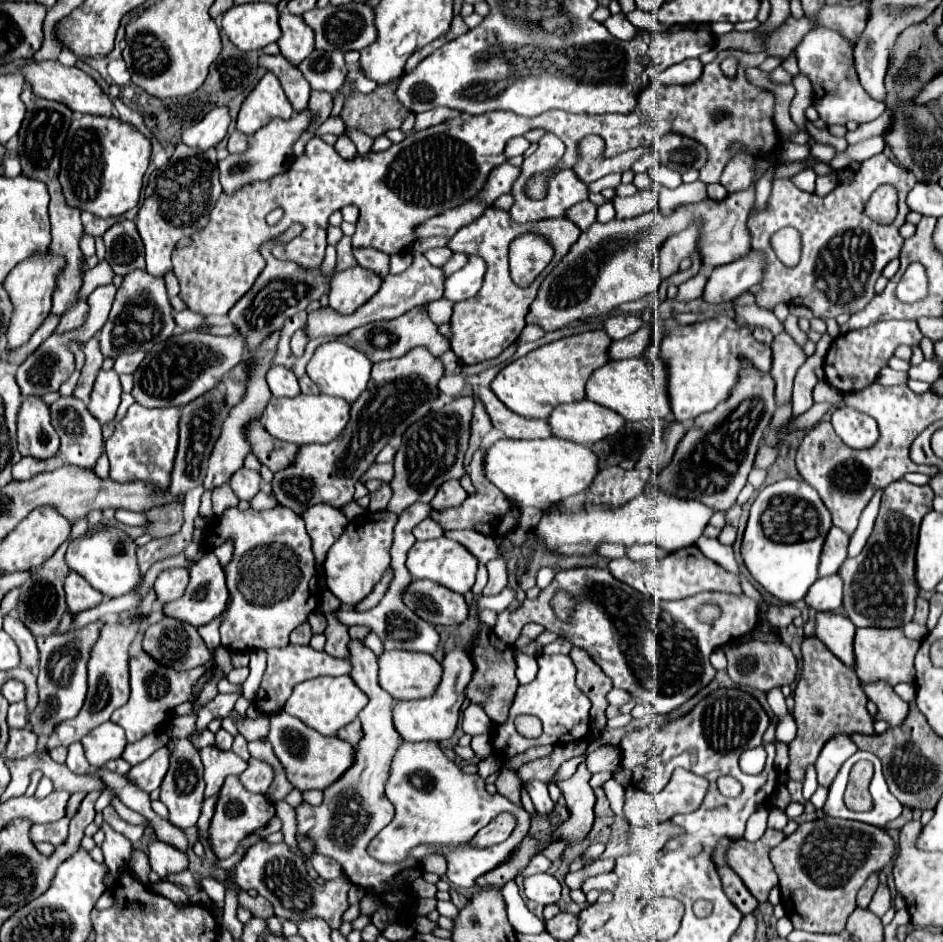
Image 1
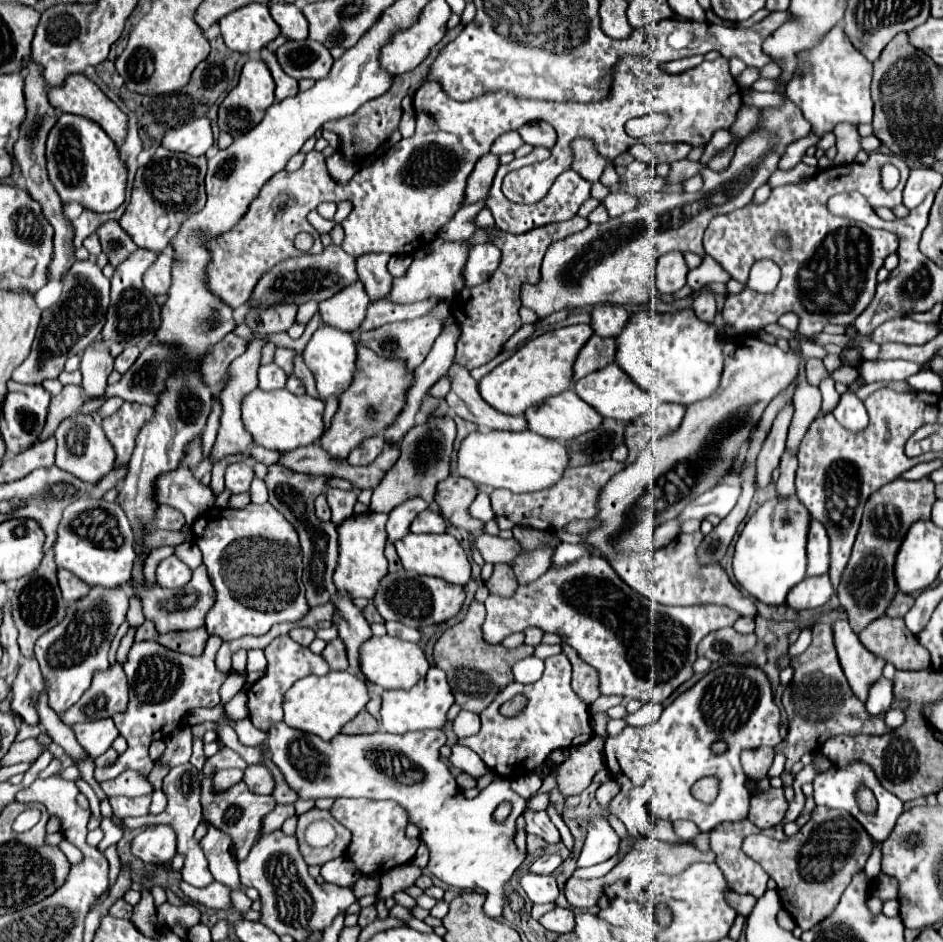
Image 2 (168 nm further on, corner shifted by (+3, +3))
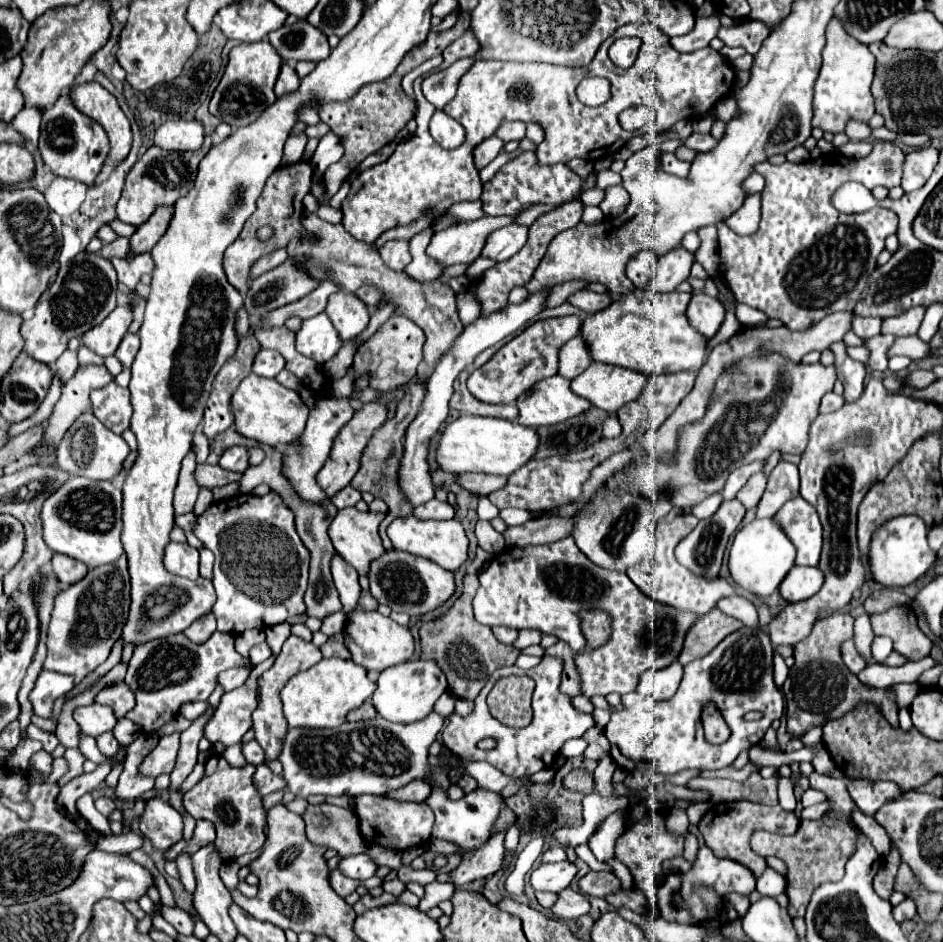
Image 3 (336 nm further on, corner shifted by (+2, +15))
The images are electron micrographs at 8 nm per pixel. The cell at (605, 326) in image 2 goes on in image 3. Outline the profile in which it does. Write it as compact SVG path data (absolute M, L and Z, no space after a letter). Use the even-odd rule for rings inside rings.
M588 289L578 291L578 293L568 297L568 303L572 303L574 307L578 307L578 309L582 309L586 313L596 313L596 311L606 309L608 301L612 301L608 293L602 295L602 293L594 293L594 291L588 291Z

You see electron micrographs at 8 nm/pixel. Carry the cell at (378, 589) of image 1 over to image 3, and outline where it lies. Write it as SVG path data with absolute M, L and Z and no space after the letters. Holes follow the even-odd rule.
M422 375L420 379L416 379L414 383L410 383L410 385L406 387L402 399L398 401L394 419L388 419L388 421L374 433L374 437L370 439L370 443L368 443L364 455L362 455L360 471L356 473L356 477L354 477L354 481L352 481L354 489L358 489L360 493L370 491L374 497L384 499L386 505L388 505L388 515L384 517L382 527L380 527L380 537L382 537L382 543L384 543L384 549L386 549L386 551L392 549L390 539L388 539L388 535L386 535L386 527L390 525L390 521L394 521L394 519L398 519L398 517L402 517L402 515L412 515L412 511L414 511L414 507L406 501L406 497L404 497L404 493L402 493L402 489L400 489L400 485L398 485L398 469L400 469L400 459L402 459L402 453L404 453L404 449L402 449L404 433L406 433L408 425L414 421L414 417L418 415L418 407L420 407L422 399L424 399L424 393L426 393L426 391L424 391L424 383L426 383L426 381L428 381L428 375Z

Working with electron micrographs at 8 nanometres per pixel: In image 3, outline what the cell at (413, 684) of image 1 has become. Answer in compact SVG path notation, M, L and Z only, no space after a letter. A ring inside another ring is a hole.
M362 607L354 609L352 613L346 615L344 633L346 633L346 647L352 653L352 661L360 663L368 671L380 673L386 667L408 661L414 653L414 637L410 635L410 631L392 621L390 617L380 615L378 611L366 611Z

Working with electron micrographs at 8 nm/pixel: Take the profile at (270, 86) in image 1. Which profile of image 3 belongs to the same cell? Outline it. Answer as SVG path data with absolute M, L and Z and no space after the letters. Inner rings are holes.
M266 39L256 43L236 45L228 53L228 65L212 95L210 113L222 119L224 123L228 123L232 129L238 129L256 121L276 101L272 87L278 79L280 67L282 67L282 57L274 51L274 47Z

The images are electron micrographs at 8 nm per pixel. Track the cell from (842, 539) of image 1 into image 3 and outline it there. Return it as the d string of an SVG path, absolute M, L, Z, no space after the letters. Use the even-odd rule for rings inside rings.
M794 497L774 515L776 525L796 545L796 565L816 567L822 549L822 525L816 509L802 497Z

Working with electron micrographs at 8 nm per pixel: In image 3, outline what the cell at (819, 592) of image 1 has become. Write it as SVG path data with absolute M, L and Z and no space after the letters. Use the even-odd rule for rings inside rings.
M792 567L788 577L780 583L780 595L788 603L792 601L804 601L820 591L820 585L824 583L824 575L818 567Z

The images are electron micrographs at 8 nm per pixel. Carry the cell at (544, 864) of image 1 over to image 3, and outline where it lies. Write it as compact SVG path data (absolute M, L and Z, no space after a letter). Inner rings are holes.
M558 845L558 847L550 847L542 853L542 863L558 863L558 861L566 861L566 853L564 849Z

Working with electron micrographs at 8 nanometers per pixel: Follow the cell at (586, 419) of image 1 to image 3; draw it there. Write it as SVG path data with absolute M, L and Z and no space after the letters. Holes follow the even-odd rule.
M560 375L538 381L528 393L516 399L516 405L520 409L518 423L524 427L556 425L590 409L590 403L576 397L570 381Z

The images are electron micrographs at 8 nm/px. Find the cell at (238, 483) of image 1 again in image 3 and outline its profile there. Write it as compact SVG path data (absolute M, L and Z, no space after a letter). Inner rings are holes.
M242 445L228 447L228 449L222 453L218 465L220 465L222 469L226 469L226 471L244 473L244 471L248 469L248 451L246 451Z

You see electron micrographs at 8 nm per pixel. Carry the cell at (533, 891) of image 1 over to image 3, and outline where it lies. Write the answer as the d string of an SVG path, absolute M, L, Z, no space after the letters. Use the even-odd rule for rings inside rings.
M562 861L562 863L542 863L532 871L530 883L536 891L552 891L552 893L560 893L566 887L570 887L572 879L576 877L578 869L574 863L570 861Z

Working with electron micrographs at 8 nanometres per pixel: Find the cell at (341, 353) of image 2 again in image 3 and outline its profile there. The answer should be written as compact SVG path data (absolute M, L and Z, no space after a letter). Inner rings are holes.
M324 313L312 319L304 319L300 329L296 331L296 351L314 361L330 361L340 347L342 341L332 321Z

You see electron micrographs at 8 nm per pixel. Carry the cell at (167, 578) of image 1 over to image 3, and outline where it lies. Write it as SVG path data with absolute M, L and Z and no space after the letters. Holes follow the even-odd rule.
M168 543L166 545L166 555L164 555L164 565L170 573L186 577L186 579L198 579L198 563L200 563L200 553L198 549L190 547L188 543Z

